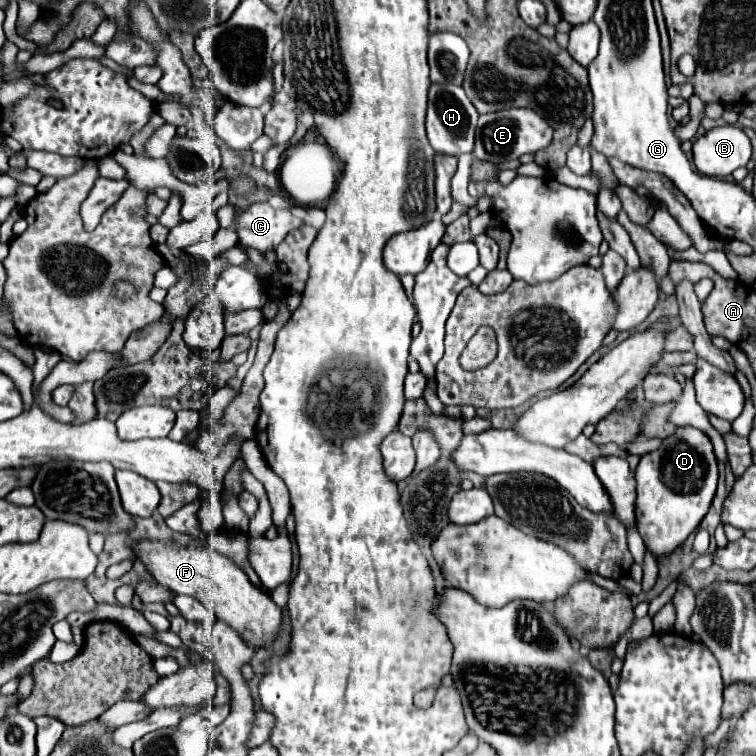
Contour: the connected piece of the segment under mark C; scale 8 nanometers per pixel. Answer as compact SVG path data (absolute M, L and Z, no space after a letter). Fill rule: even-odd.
M256 202L236 216L232 228L236 230L240 244L264 252L276 248L286 234L302 222L304 220L290 210L276 210L268 202Z

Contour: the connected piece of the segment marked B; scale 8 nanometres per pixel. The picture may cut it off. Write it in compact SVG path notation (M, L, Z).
M720 126L700 136L694 146L694 166L700 174L726 178L736 168L746 166L752 154L750 138L738 126Z

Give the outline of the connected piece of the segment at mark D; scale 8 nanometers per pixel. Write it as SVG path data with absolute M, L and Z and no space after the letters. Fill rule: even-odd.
M694 426L676 428L672 436L662 440L660 448L640 456L636 468L636 526L654 556L670 554L698 528L714 498L716 482L718 462L714 446L708 434Z

